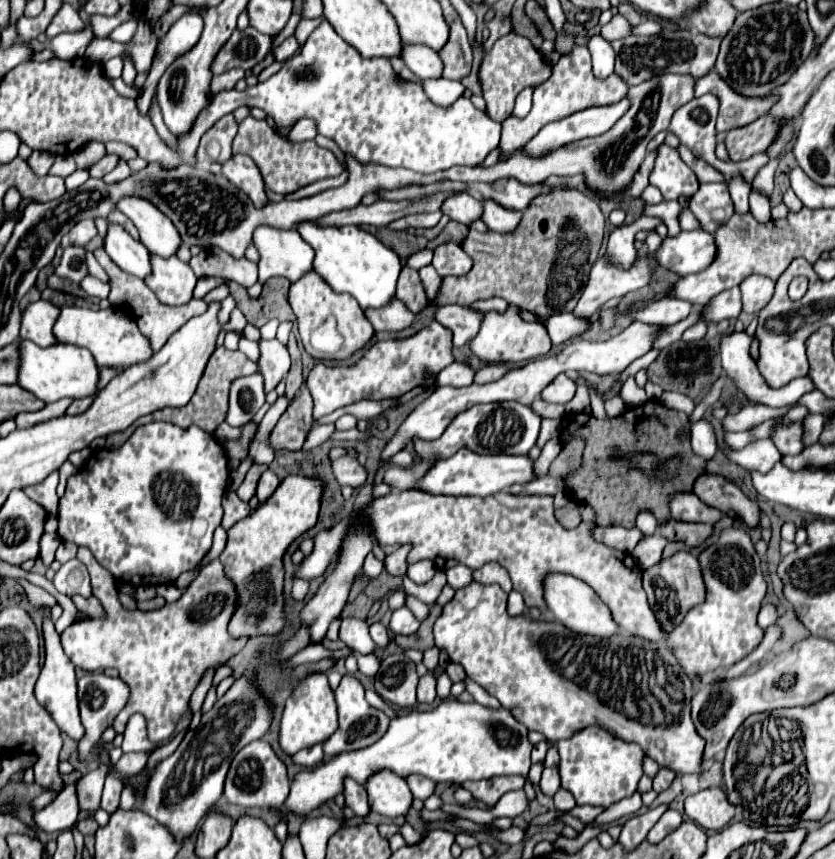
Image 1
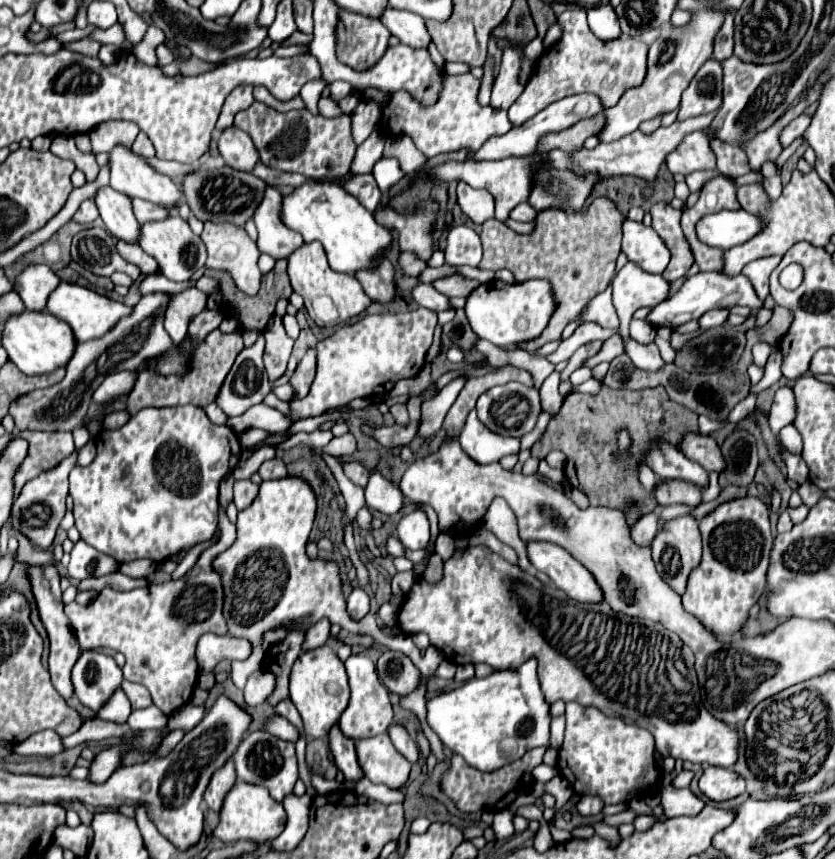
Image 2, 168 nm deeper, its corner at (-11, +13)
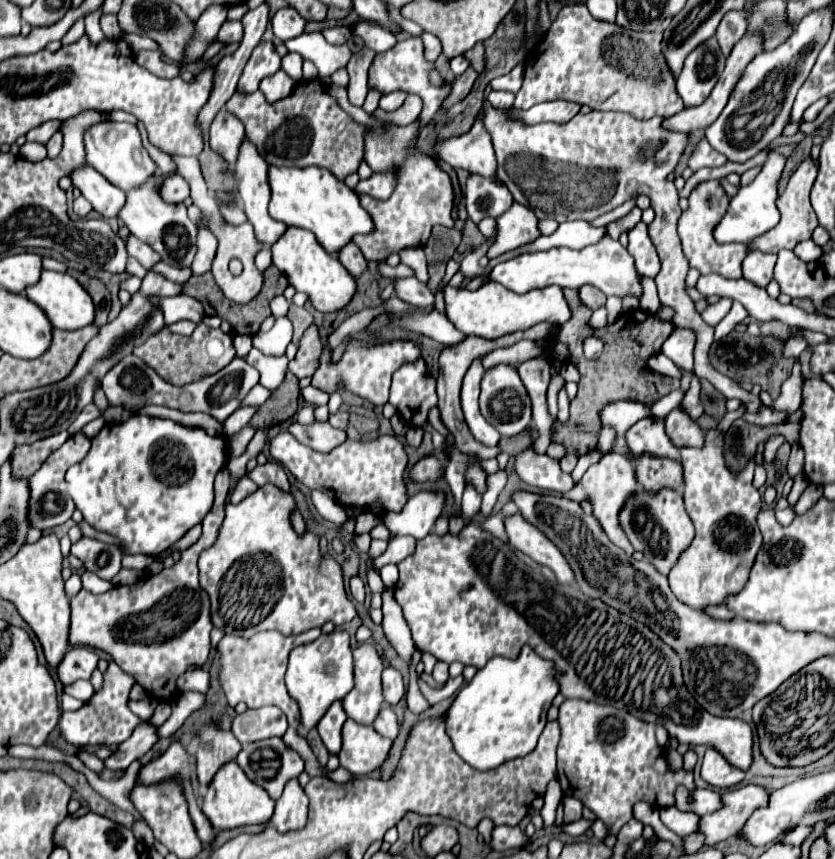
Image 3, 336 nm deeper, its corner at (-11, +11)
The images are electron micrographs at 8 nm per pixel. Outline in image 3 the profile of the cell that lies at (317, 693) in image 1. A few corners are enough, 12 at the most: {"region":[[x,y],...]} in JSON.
{"region":[[349,632],[289,656],[285,680],[307,736],[353,688]]}

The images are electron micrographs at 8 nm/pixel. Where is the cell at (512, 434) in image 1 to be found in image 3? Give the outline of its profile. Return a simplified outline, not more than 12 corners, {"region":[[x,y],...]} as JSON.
{"region":[[507,364],[485,370],[481,414],[501,436],[531,422],[529,394]]}

